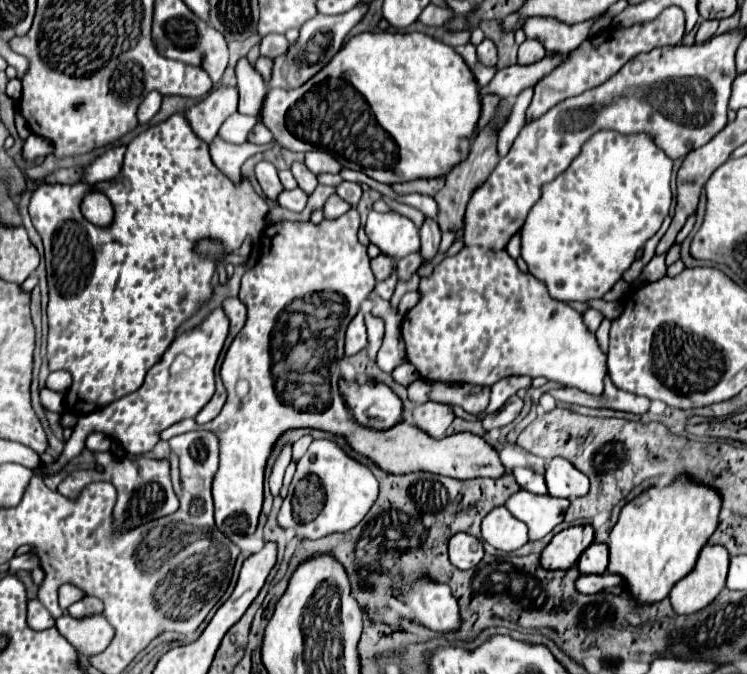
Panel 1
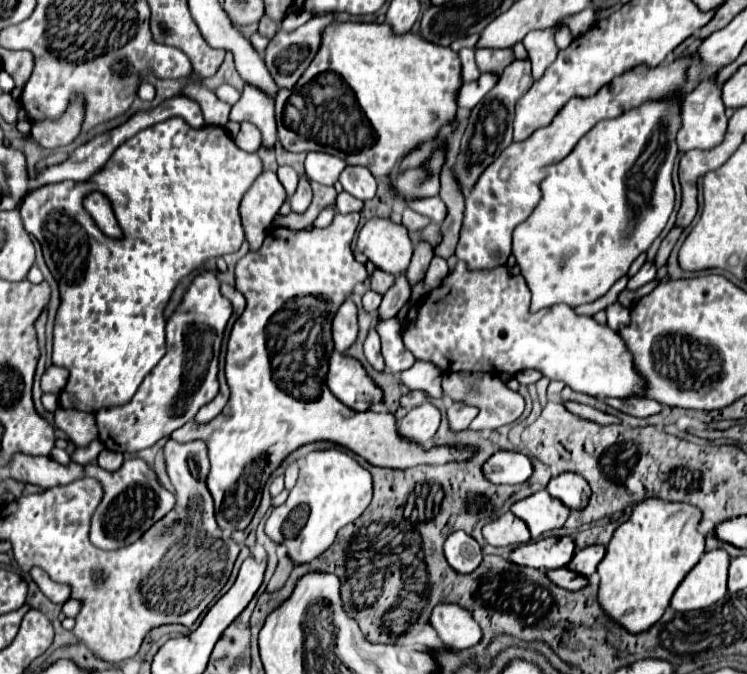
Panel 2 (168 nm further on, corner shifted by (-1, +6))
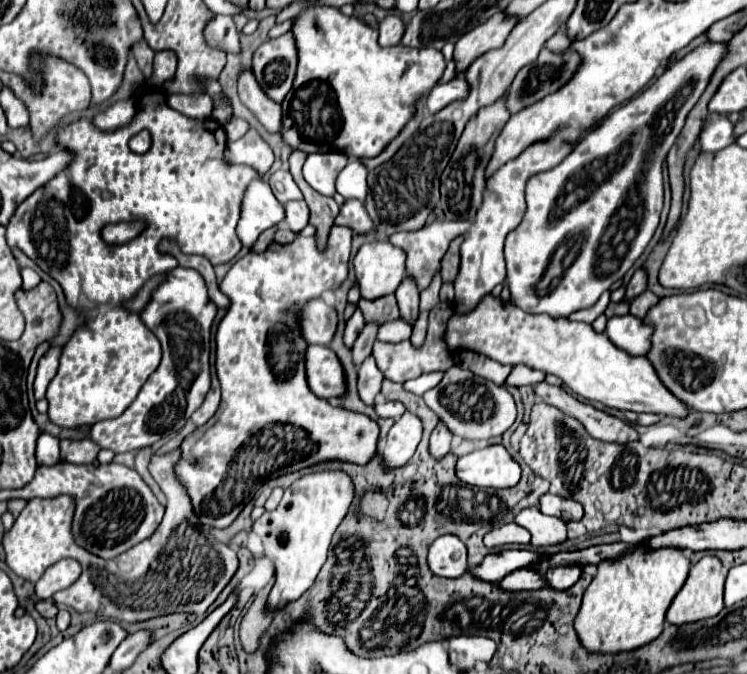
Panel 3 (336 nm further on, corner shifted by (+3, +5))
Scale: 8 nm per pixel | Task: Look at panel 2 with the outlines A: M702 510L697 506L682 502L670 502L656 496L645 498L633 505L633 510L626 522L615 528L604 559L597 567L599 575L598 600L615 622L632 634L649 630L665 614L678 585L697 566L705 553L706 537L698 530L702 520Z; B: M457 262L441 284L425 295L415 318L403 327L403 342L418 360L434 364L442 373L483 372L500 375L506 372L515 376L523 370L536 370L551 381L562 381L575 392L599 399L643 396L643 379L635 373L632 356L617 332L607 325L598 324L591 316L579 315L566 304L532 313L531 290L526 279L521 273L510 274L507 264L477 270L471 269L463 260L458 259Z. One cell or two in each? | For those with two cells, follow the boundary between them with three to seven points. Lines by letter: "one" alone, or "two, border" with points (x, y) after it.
A: one
B: one

